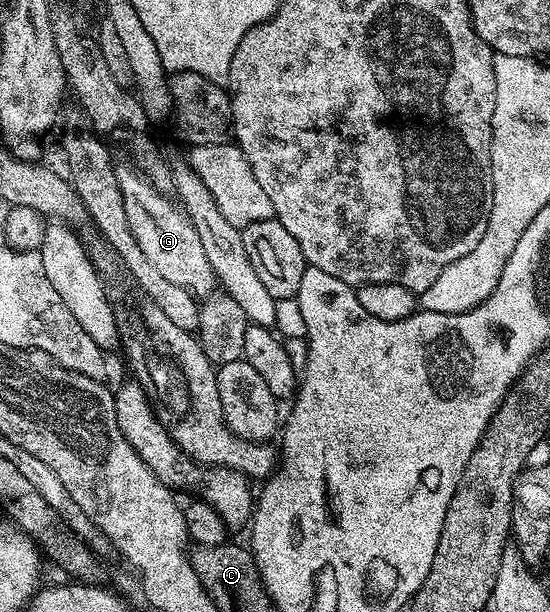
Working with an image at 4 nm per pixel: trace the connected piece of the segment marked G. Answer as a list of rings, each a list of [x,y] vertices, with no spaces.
[[[116,164],[113,176],[119,184],[125,219],[129,219],[129,231],[133,231],[133,239],[145,253],[145,259],[157,267],[157,275],[199,299],[214,292],[217,289],[215,272],[213,267],[209,267],[205,247],[201,247],[201,239],[182,208],[166,194],[159,193],[134,164]]]

